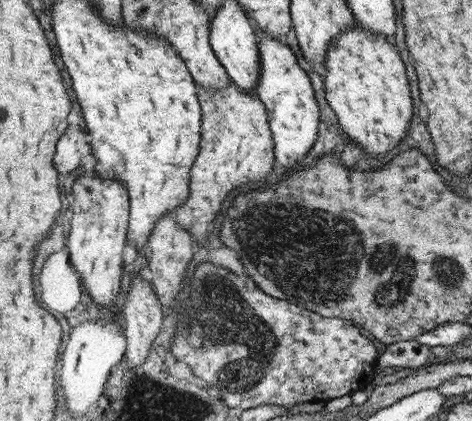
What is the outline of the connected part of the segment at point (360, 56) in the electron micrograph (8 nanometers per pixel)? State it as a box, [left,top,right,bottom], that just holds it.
[325,22,413,158]

